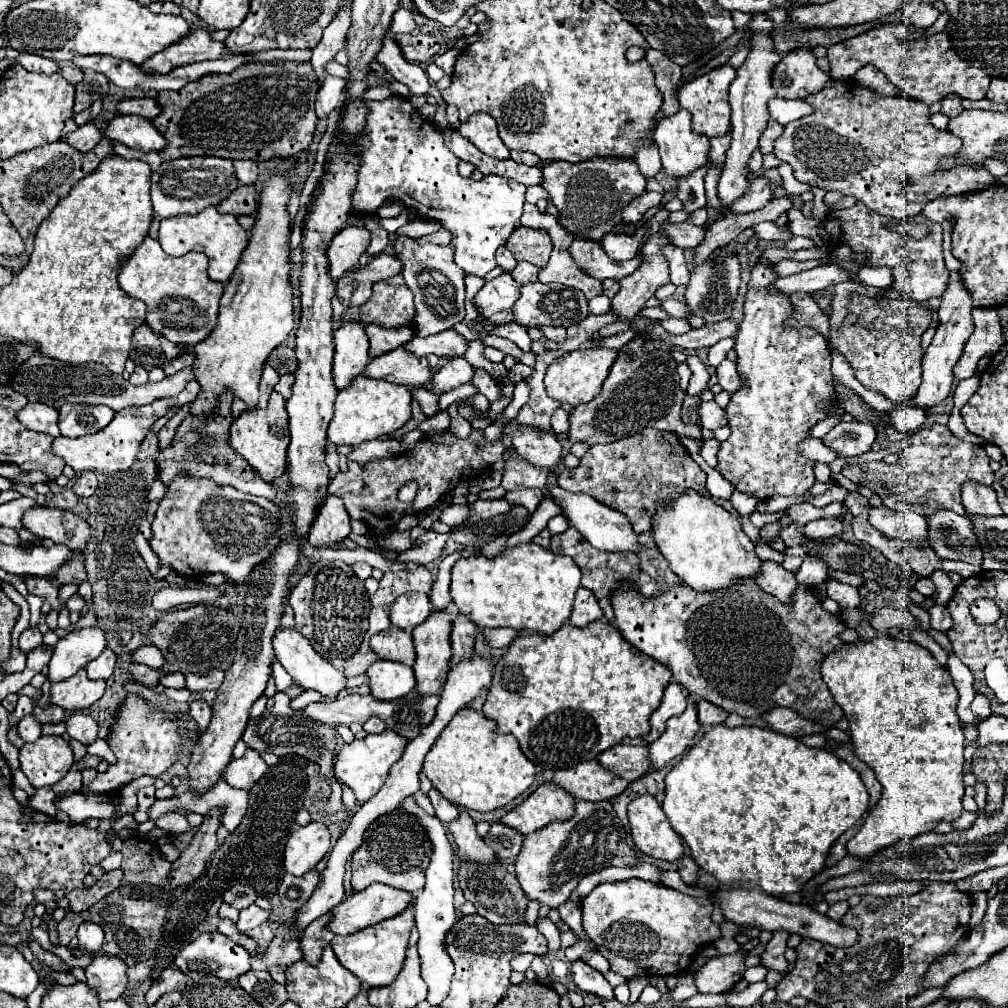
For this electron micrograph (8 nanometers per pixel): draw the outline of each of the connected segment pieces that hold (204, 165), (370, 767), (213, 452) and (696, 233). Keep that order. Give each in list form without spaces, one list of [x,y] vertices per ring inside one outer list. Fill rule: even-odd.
[[[184,157],[166,161],[156,171],[152,171],[150,183],[152,183],[150,197],[154,213],[160,219],[174,217],[178,213],[200,213],[206,207],[224,201],[224,197],[228,197],[238,187],[232,161],[222,157]]]
[[[386,729],[384,733],[374,733],[374,735],[366,735],[364,739],[354,739],[352,743],[346,743],[340,753],[334,759],[334,775],[338,777],[338,781],[346,783],[354,793],[356,799],[360,803],[368,801],[370,797],[374,797],[378,793],[378,789],[384,785],[390,767],[402,757],[404,749],[406,749],[408,741],[406,737],[398,737],[398,733],[394,733],[392,729]]]
[[[226,391],[218,397],[218,405],[216,405],[214,413],[208,413],[204,417],[188,413],[184,417],[184,421],[180,423],[180,427],[176,429],[172,445],[166,449],[160,449],[156,453],[154,461],[156,461],[158,477],[166,487],[176,477],[194,477],[194,479],[206,477],[206,479],[216,481],[218,485],[230,485],[242,493],[260,495],[270,501],[276,499],[278,489],[272,483],[262,481],[258,477],[258,473],[254,473],[254,469],[250,469],[250,463],[244,457],[238,457],[238,453],[234,453],[234,449],[230,449],[228,433],[230,433],[230,425],[232,425],[232,401],[234,401],[234,395],[230,391]]]
[[[666,223],[662,227],[662,233],[666,239],[682,249],[696,247],[704,239],[704,227],[692,225],[692,223]]]

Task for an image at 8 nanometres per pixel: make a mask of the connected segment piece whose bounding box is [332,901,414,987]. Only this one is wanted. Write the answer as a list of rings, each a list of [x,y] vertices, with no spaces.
[[[414,901],[400,915],[380,921],[378,925],[372,925],[368,929],[360,929],[358,933],[334,939],[332,949],[338,957],[338,961],[348,971],[352,971],[362,983],[366,983],[368,987],[384,987],[384,985],[390,985],[392,981],[396,981],[396,977],[402,969],[412,927],[414,927]]]

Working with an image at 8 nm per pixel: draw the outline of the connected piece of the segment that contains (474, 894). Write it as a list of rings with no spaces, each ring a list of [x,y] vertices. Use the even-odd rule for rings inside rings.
[[[462,861],[458,869],[458,879],[460,887],[464,889],[464,897],[476,905],[478,913],[486,917],[490,923],[498,925],[514,925],[518,921],[524,923],[524,913],[528,909],[528,897],[522,893],[522,887],[518,885],[518,879],[510,875],[500,863],[494,867],[488,865],[476,865],[476,863],[466,863]]]

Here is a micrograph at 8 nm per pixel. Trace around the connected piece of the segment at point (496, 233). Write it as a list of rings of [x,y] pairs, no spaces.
[[[388,97],[384,101],[368,101],[366,103],[370,109],[368,121],[366,121],[366,131],[362,139],[350,141],[348,145],[352,151],[362,151],[362,165],[358,169],[358,185],[352,195],[352,213],[374,213],[386,199],[400,199],[406,207],[418,209],[418,215],[424,219],[436,219],[444,227],[448,227],[454,233],[452,245],[456,247],[454,259],[456,263],[472,275],[484,277],[488,271],[496,267],[494,253],[496,249],[508,241],[510,233],[516,229],[516,223],[520,221],[522,215],[522,205],[524,205],[524,193],[526,187],[518,181],[498,177],[498,175],[488,175],[480,181],[474,181],[470,177],[462,177],[458,173],[458,157],[444,145],[444,135],[433,123],[422,117],[408,99],[402,97]]]

